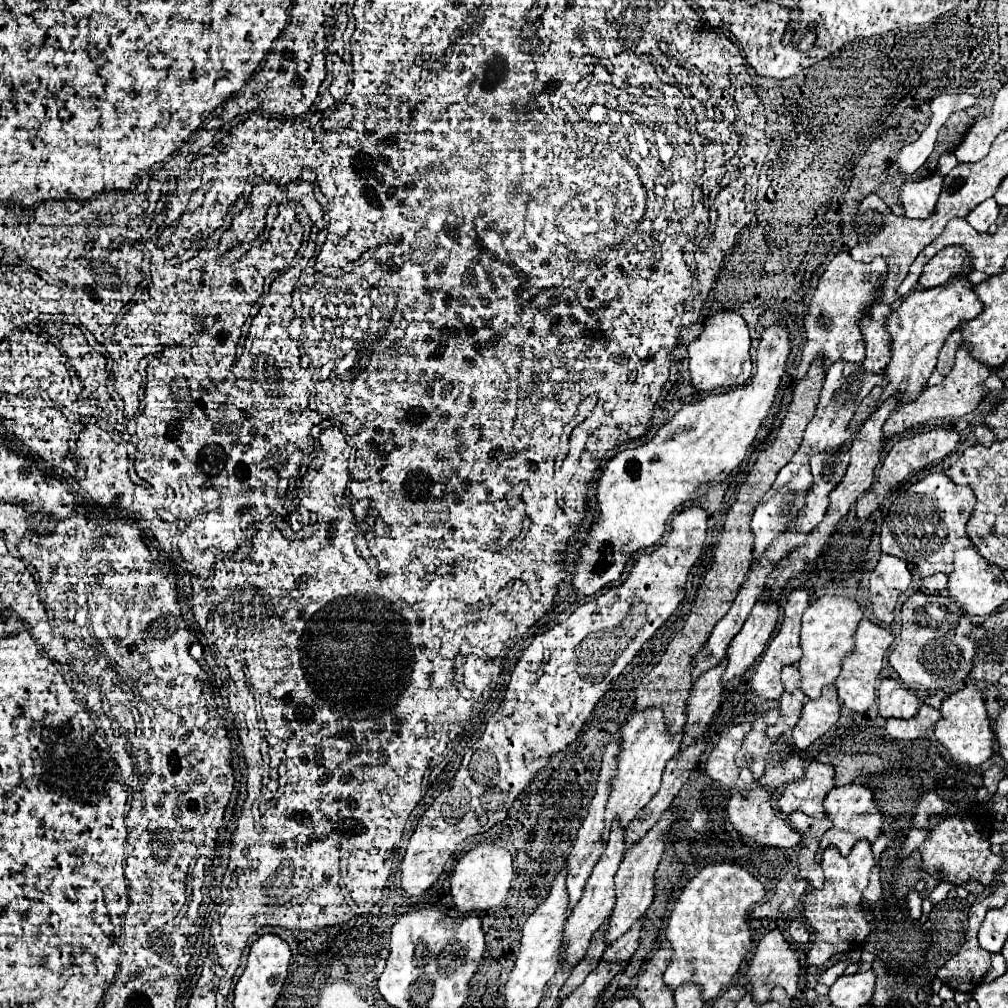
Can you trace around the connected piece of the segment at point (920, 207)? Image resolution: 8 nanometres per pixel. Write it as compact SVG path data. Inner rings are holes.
M937 173L917 183L905 183L901 187L901 201L907 211L905 215L913 219L925 219L927 215L931 215L941 191L941 183L943 177Z

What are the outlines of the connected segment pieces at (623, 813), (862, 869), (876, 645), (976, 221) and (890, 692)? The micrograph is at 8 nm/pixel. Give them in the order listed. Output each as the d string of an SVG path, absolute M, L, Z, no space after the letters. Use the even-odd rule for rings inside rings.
M647 709L643 713L631 715L631 721L627 721L619 729L617 771L613 779L609 781L611 791L609 791L609 799L605 807L605 829L603 829L601 843L607 843L607 835L609 835L613 819L619 819L619 823L627 827L629 821L649 803L653 793L659 791L661 773L665 765L677 755L681 739L683 739L683 733L677 733L677 735L667 733L661 709Z
M861 839L851 849L849 855L841 855L837 847L827 847L823 853L823 873L825 885L819 891L811 891L805 895L805 917L813 929L813 941L807 951L807 965L823 965L837 953L847 953L861 947L863 939L869 935L871 927L865 919L865 911L861 905L863 891L869 885L869 877L875 869L875 855L871 843Z
M861 619L857 631L855 631L855 649L853 653L849 653L845 659L843 659L843 665L841 665L841 675L837 677L835 681L835 687L837 687L837 693L839 693L839 699L843 701L845 707L849 707L851 711L867 711L873 701L875 701L875 681L877 681L877 675L883 667L883 657L885 657L885 651L891 647L893 643L893 635L871 623L869 619Z
M987 199L983 203L979 203L973 211L969 211L969 215L965 217L979 233L985 233L989 229L991 223L995 223L999 217L999 205L993 199Z
M883 679L877 691L879 715L889 719L909 719L919 711L919 699L911 689L905 689L895 679Z

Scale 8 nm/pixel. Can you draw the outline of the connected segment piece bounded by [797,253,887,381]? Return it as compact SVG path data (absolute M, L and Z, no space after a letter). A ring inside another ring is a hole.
M837 253L833 257L833 261L827 265L825 273L819 279L809 311L803 317L805 343L801 347L801 365L797 365L799 381L805 377L815 357L821 357L825 363L835 363L837 359L861 363L865 359L865 347L857 323L861 319L861 313L875 299L875 285L885 269L887 267L881 257L873 259L871 263L857 263L851 259L849 253Z

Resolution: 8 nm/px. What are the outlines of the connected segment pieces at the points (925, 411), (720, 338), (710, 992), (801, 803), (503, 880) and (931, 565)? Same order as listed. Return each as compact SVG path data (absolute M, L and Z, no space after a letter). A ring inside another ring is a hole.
M961 347L957 351L957 359L955 359L955 367L951 369L951 373L945 377L945 381L937 387L925 387L921 391L921 395L917 397L917 401L913 403L907 403L907 405L901 405L899 409L895 409L891 413L891 417L885 421L883 425L883 437L885 439L893 439L893 437L899 437L903 435L905 431L913 429L915 425L923 425L931 419L945 419L945 417L963 417L967 413L971 413L979 403L981 399L985 397L983 389L981 389L981 383L983 379L987 379L991 375L991 369L981 365L979 361L975 361L967 347Z
M721 311L707 319L703 333L689 345L689 371L691 383L697 391L733 389L751 375L751 335L745 319L733 311Z
M713 863L707 865L701 873L697 873L677 895L671 917L667 919L667 941L675 949L675 955L663 973L663 981L669 987L679 987L683 983L695 983L703 987L703 999L713 999L723 987L729 985L731 977L737 973L741 961L751 949L751 931L749 931L749 915L755 903L765 897L763 885L747 873L743 867L733 863Z
M811 761L803 779L785 787L779 797L779 809L783 813L803 811L809 817L825 817L823 799L833 789L833 767L829 763Z
M481 843L475 849L467 851L459 859L459 863L451 875L453 905L463 913L483 911L483 909L499 905L507 897L507 891L509 891L511 881L513 881L511 861L513 861L511 853L507 849L495 845L495 843Z
M931 473L903 491L891 505L881 527L881 551L909 561L921 577L953 571L953 555L971 545L965 523L975 507L975 495L969 487L955 485L943 473Z

